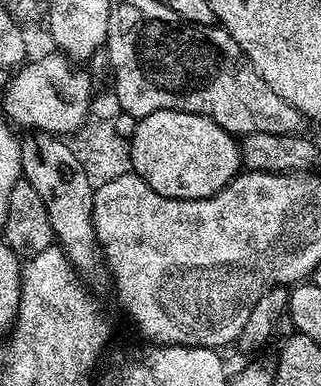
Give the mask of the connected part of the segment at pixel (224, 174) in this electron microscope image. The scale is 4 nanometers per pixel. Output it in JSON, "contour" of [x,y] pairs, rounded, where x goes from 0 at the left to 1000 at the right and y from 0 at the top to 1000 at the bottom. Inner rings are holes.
{"contour":[[[486,288],[427,311],[427,332],[402,360],[411,451],[430,453],[483,500],[536,516],[629,516],[657,510],[723,469],[754,440],[751,386],[741,363],[698,339],[642,298],[567,288]]]}

